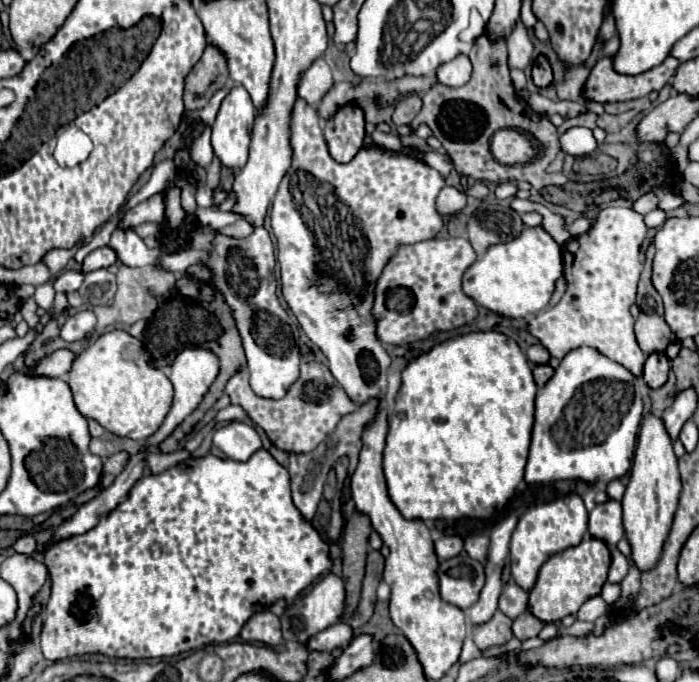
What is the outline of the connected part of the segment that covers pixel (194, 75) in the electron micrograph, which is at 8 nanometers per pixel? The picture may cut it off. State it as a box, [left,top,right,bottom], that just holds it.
[184,44,228,110]

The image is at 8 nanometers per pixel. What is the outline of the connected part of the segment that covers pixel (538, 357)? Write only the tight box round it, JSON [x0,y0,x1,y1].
[526,344,550,364]

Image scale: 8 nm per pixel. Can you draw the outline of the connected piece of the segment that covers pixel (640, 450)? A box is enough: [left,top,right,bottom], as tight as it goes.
[622,414,682,572]

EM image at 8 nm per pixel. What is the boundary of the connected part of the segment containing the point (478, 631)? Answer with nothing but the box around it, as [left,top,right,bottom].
[474,610,512,650]

